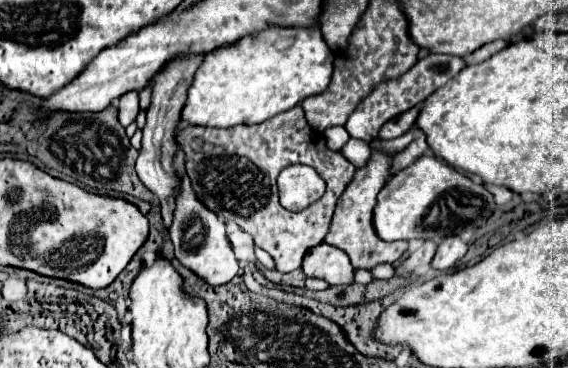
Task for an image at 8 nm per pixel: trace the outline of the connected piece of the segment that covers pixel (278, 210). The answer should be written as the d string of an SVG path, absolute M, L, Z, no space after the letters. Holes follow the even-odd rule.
M300 105L258 125L236 125L232 129L186 125L178 133L178 143L184 151L186 173L196 197L202 197L202 203L224 223L234 221L252 235L254 243L274 259L280 273L298 269L304 255L322 243L336 201L356 173L356 167L340 151L330 151L324 135L306 123ZM290 163L310 165L326 181L324 197L301 212L289 211L278 203L276 177Z

